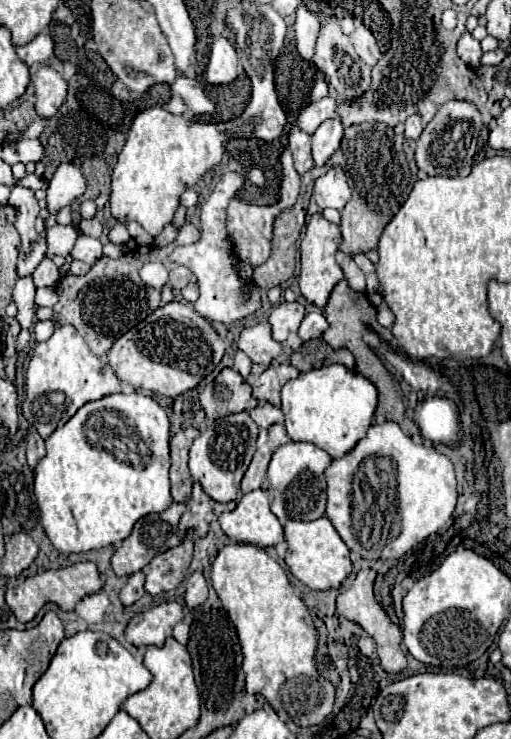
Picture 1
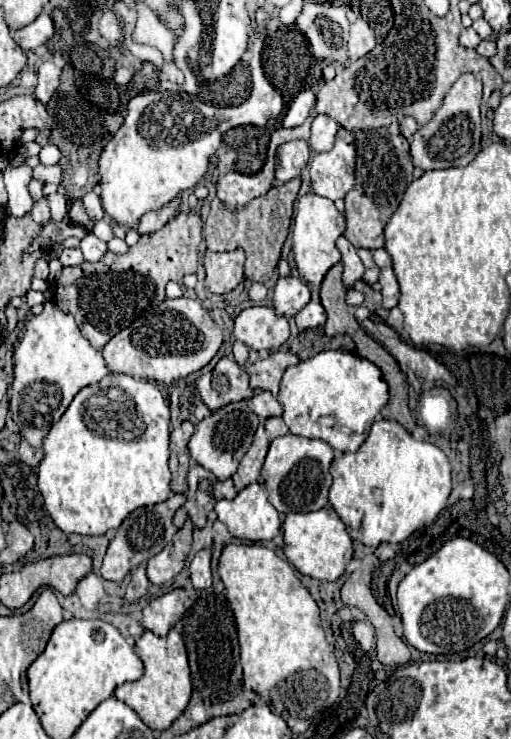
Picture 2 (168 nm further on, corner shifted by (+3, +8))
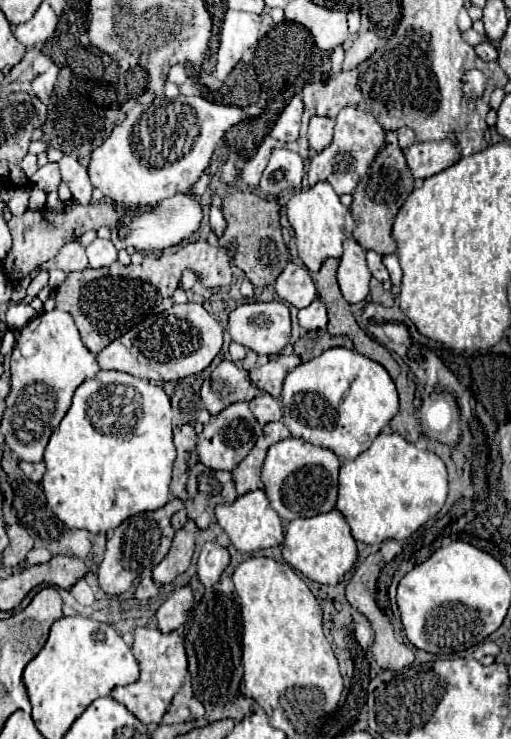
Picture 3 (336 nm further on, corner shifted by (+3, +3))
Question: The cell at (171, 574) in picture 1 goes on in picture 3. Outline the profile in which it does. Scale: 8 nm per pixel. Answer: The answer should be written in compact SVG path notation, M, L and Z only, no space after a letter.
M189 519L175 533L175 539L173 539L173 545L171 545L169 553L153 569L153 581L155 583L159 583L159 585L171 583L177 575L181 575L183 571L187 571L187 567L191 565L193 551L195 551L195 533L197 533L197 525L195 525L193 519Z

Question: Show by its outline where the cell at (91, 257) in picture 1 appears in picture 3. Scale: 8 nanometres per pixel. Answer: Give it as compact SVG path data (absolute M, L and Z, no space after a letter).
M97 237L91 245L87 245L87 257L89 257L89 267L93 269L107 267L117 261L117 249L111 241Z

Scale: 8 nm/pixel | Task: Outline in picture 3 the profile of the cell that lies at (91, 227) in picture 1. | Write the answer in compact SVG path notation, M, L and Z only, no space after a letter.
M71 201L71 203L65 203L61 213L55 213L55 219L45 217L43 211L41 213L25 211L21 217L11 217L11 221L9 221L9 229L13 235L13 247L3 261L3 269L11 281L21 281L31 271L35 271L39 267L39 263L53 259L65 243L77 241L87 229L99 229L103 225L113 229L117 225L117 221L119 221L119 211L113 203L79 205L77 201Z

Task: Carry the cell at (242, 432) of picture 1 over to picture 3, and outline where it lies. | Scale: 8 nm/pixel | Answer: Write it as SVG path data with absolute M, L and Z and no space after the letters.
M233 403L227 409L223 409L217 417L213 417L197 437L197 453L201 461L211 469L235 469L253 449L257 441L257 419L253 417L247 403Z

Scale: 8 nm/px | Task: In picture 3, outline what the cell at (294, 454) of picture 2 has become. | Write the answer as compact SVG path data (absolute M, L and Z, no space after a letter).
M283 439L267 451L261 481L265 485L267 499L281 519L293 521L297 517L315 517L335 509L337 501L337 473L339 457L323 447L315 447L303 439Z

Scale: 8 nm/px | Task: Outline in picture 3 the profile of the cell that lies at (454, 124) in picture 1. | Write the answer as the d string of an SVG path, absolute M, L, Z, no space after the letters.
M433 141L433 143L415 143L405 151L407 165L415 179L427 179L435 173L441 173L457 159L461 153L453 141Z

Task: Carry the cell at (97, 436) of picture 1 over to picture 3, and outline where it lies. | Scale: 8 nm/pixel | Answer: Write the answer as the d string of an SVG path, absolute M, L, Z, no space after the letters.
M99 371L93 379L87 379L85 383L81 383L73 395L73 403L71 403L67 415L63 417L61 425L53 431L49 445L45 449L47 473L41 481L41 485L43 485L43 491L45 491L45 497L47 497L51 511L71 529L87 529L91 533L105 533L109 529L115 529L119 523L123 523L131 515L161 509L169 501L169 481L171 481L171 469L173 469L173 461L175 461L171 417L173 417L173 413L171 413L171 403L167 399L167 393L163 391L163 387L153 385L147 379L139 379L139 377L133 377L133 375L123 373L123 371Z

